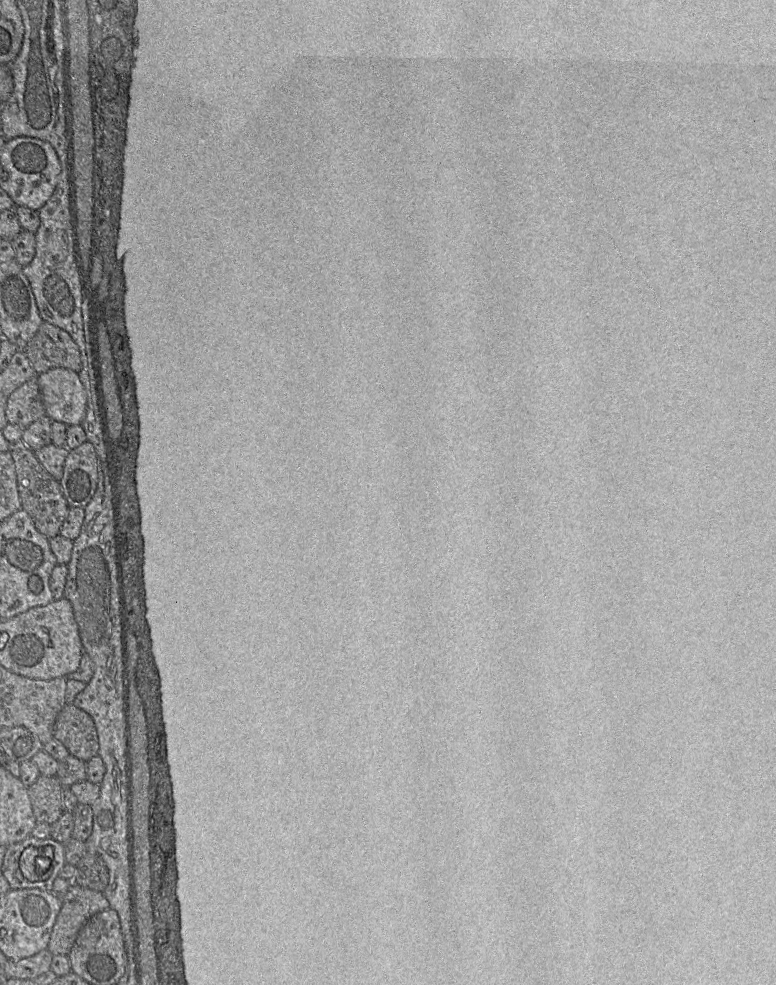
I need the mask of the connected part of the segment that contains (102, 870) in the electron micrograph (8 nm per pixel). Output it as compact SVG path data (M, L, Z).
M86 852L75 866L77 867L77 874L72 883L101 893L105 890L109 882L109 873L99 855Z

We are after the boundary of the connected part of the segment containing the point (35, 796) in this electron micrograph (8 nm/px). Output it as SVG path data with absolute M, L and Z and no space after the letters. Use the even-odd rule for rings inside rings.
M44 775L28 787L32 811L38 823L52 825L65 812L64 788L56 776Z

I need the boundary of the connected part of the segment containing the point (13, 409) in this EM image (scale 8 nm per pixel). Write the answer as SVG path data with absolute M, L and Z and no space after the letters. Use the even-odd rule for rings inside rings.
M38 375L14 390L7 400L6 418L8 423L25 429L45 415Z

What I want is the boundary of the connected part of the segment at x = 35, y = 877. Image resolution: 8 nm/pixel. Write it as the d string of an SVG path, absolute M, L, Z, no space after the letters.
M51 846L28 847L19 860L23 876L32 882L46 881L53 870L54 849Z

